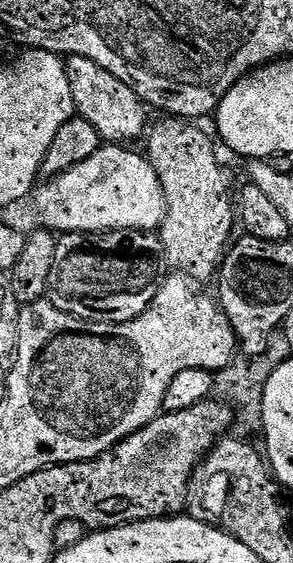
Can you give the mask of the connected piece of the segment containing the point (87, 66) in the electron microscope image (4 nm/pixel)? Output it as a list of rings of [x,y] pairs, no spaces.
[[[78,55],[68,56],[65,67],[70,77],[76,114],[82,119],[91,121],[91,125],[95,125],[95,129],[106,144],[129,145],[132,144],[132,139],[139,138],[141,134],[142,138],[146,134],[146,104],[142,103],[139,96],[123,81],[119,81],[119,77],[107,73],[103,65],[95,65],[95,61]]]

